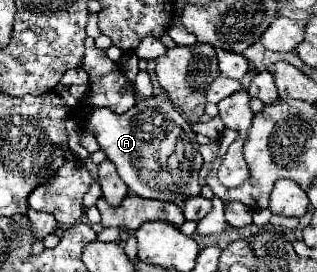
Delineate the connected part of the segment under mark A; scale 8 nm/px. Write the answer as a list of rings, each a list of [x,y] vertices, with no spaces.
[[[167,96],[143,98],[125,114],[117,114],[109,108],[95,108],[83,116],[83,128],[97,138],[101,150],[113,160],[131,194],[183,206],[187,196],[197,196],[201,192],[197,176],[203,158],[199,154],[197,134]]]

